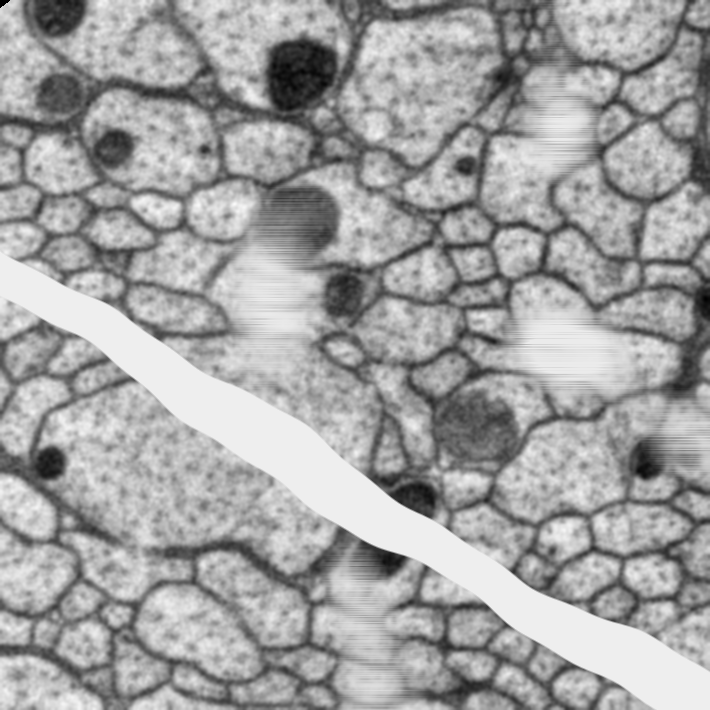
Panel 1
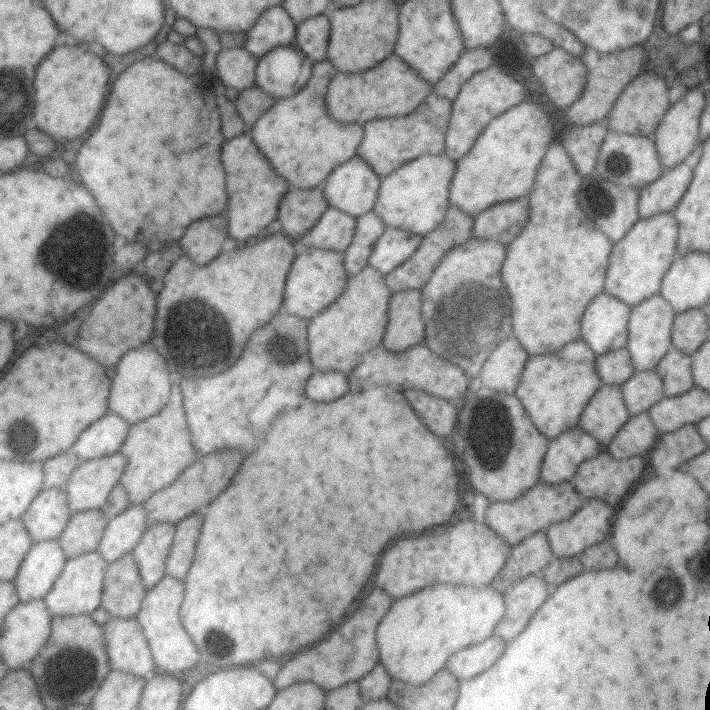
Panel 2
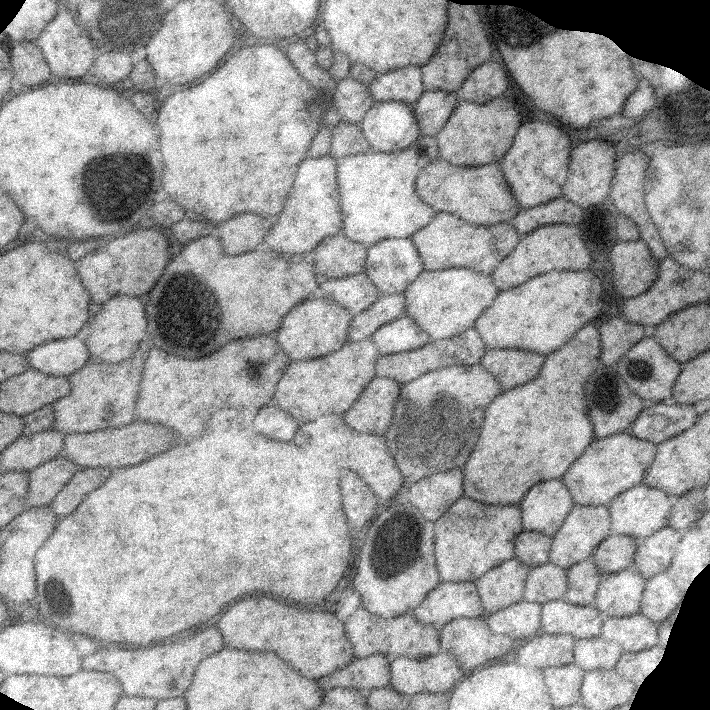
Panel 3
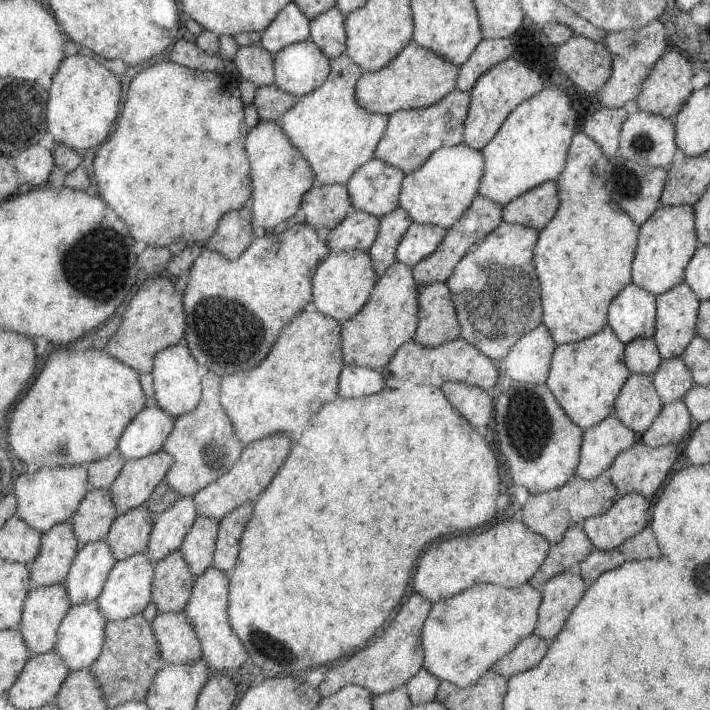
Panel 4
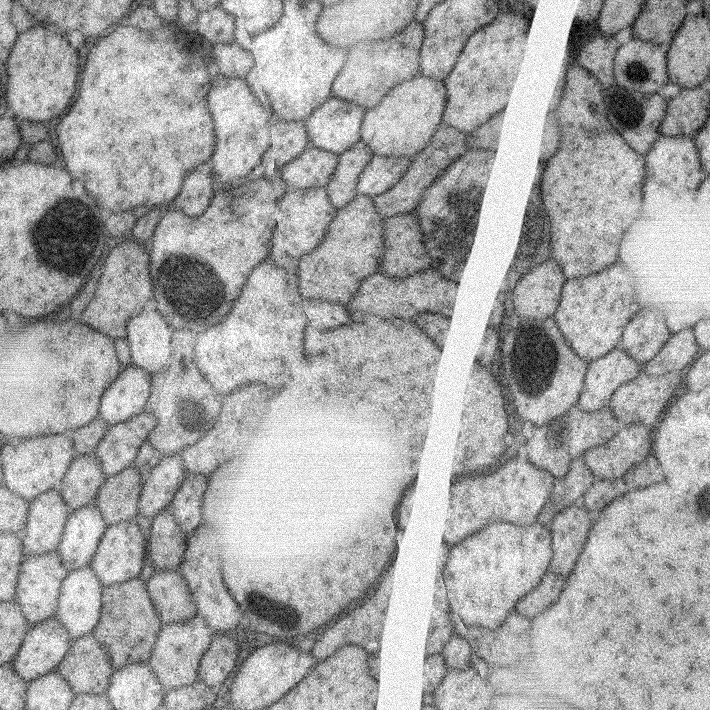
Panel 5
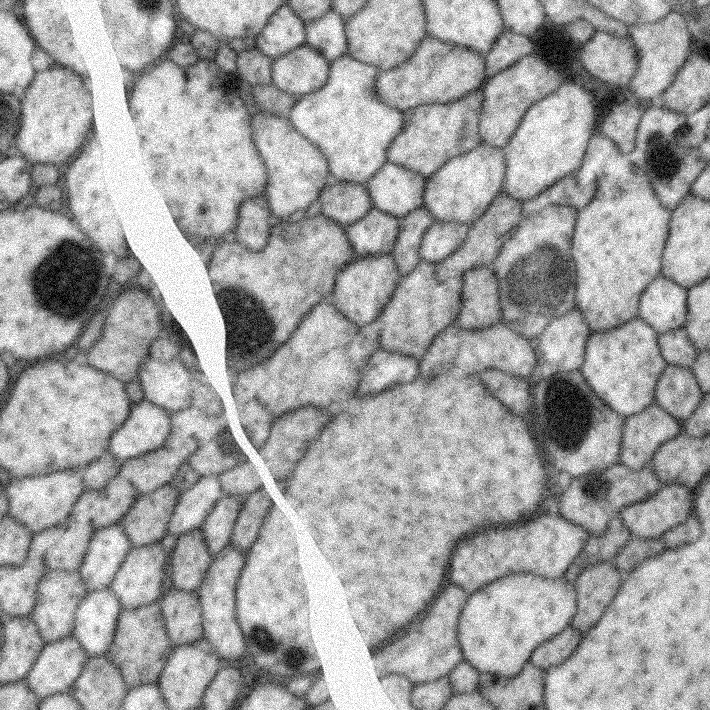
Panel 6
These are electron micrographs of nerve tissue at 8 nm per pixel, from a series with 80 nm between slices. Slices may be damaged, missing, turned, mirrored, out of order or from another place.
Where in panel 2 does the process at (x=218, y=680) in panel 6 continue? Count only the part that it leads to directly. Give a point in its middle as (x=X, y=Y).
(x=163, y=696)

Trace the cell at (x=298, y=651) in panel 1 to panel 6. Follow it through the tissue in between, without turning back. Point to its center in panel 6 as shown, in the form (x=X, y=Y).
(x=598, y=549)

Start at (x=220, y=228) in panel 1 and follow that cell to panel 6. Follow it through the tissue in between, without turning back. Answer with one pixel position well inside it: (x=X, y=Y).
(x=167, y=384)

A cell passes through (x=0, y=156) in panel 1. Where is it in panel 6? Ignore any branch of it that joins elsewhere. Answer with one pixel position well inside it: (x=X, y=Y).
(x=10, y=544)

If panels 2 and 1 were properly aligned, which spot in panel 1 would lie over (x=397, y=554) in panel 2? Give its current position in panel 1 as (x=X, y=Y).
(x=226, y=559)

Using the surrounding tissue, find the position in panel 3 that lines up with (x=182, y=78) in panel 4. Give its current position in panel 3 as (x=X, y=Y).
(x=286, y=72)

